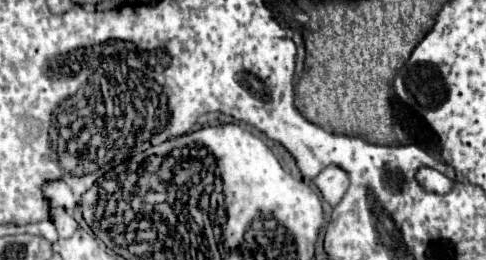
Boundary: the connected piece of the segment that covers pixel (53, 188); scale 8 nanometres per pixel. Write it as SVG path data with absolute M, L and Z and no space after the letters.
M51 180L43 184L43 194L49 206L61 206L61 208L75 208L75 196L69 190L69 186L63 180Z

